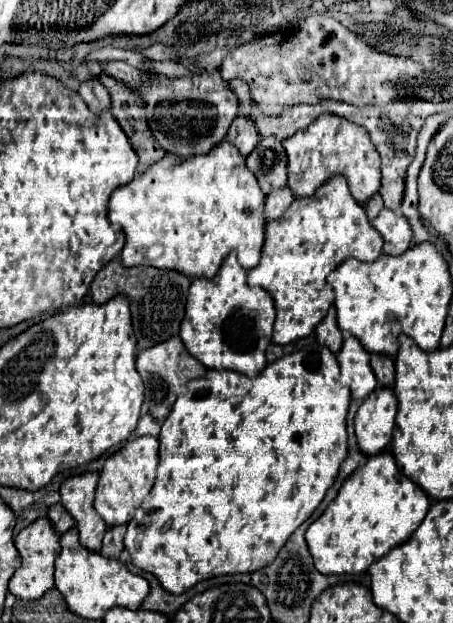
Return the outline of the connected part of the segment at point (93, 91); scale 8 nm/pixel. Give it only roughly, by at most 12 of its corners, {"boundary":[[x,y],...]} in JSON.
{"boundary":[[100,81],[78,89],[92,113],[110,109],[110,95]]}

